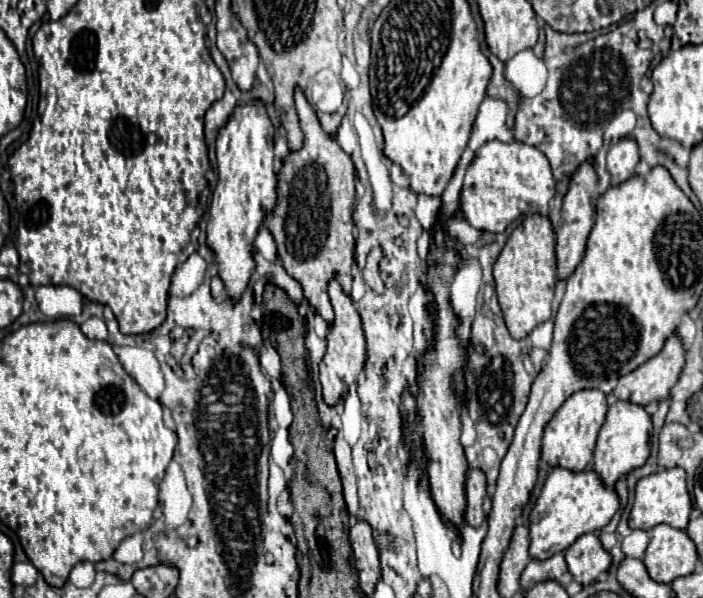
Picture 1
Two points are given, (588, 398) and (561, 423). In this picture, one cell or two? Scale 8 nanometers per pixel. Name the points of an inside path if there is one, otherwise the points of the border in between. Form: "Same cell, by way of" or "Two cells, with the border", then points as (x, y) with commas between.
Same cell, by way of (580, 411)

